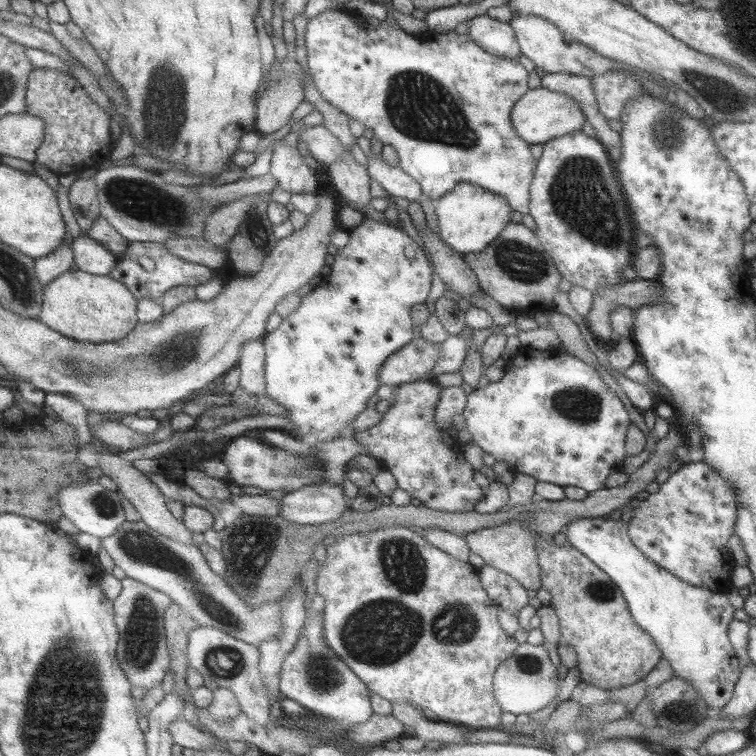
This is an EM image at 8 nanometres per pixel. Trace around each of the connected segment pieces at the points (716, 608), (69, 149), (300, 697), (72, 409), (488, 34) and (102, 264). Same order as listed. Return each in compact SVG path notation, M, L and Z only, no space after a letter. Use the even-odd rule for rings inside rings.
M609 516L579 517L568 522L562 533L565 534L569 545L597 565L615 583L627 603L633 622L657 644L657 650L661 652L661 658L667 660L673 677L679 677L687 681L687 684L691 684L699 698L707 704L708 710L716 714L731 699L739 676L739 663L729 643L727 632L735 610L723 593L702 586L693 586L649 560L631 542L627 529L628 522L615 521Z
M35 69L28 84L28 110L46 122L46 135L39 148L37 163L57 175L79 174L110 161L115 146L111 134L111 115L99 106L88 90L69 72Z
M317 594L313 597L305 622L304 634L301 634L295 650L291 652L283 666L281 674L281 693L287 699L299 703L311 713L323 715L340 721L349 721L351 725L363 722L372 716L369 702L369 690L357 678L357 674L325 641L325 612L327 599Z
M47 393L46 404L62 421L76 426L79 434L75 442L77 447L90 444L89 424L87 424L87 414L90 410L82 402L63 393Z
M486 14L466 18L466 35L489 54L516 59L520 48L509 24L497 21Z
M87 234L74 239L72 246L79 270L99 276L109 276L118 265L118 256Z

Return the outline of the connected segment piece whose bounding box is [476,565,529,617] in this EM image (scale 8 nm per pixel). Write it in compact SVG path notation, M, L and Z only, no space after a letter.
M483 565L476 569L478 579L480 580L483 590L487 593L487 596L505 612L517 617L518 612L527 605L527 589L523 588L514 578L511 578L508 574L493 568L492 566Z

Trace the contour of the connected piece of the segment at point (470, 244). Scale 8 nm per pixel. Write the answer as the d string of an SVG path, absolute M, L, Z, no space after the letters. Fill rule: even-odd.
M467 182L457 184L449 193L435 200L434 207L441 239L461 255L483 250L510 222L511 208L505 198Z

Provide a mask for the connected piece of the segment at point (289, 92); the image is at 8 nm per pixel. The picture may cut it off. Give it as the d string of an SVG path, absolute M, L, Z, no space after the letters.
M296 76L276 82L258 101L255 132L262 137L285 128L299 105L305 101L304 85Z

